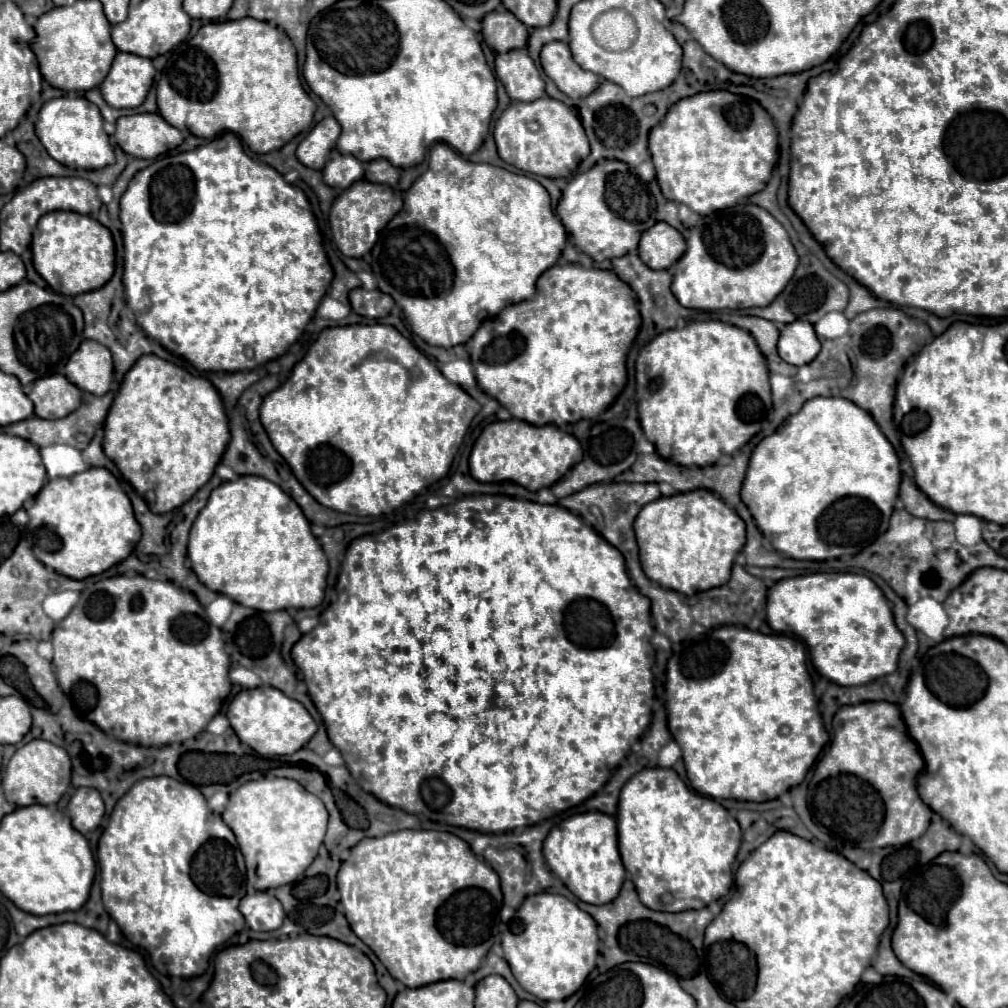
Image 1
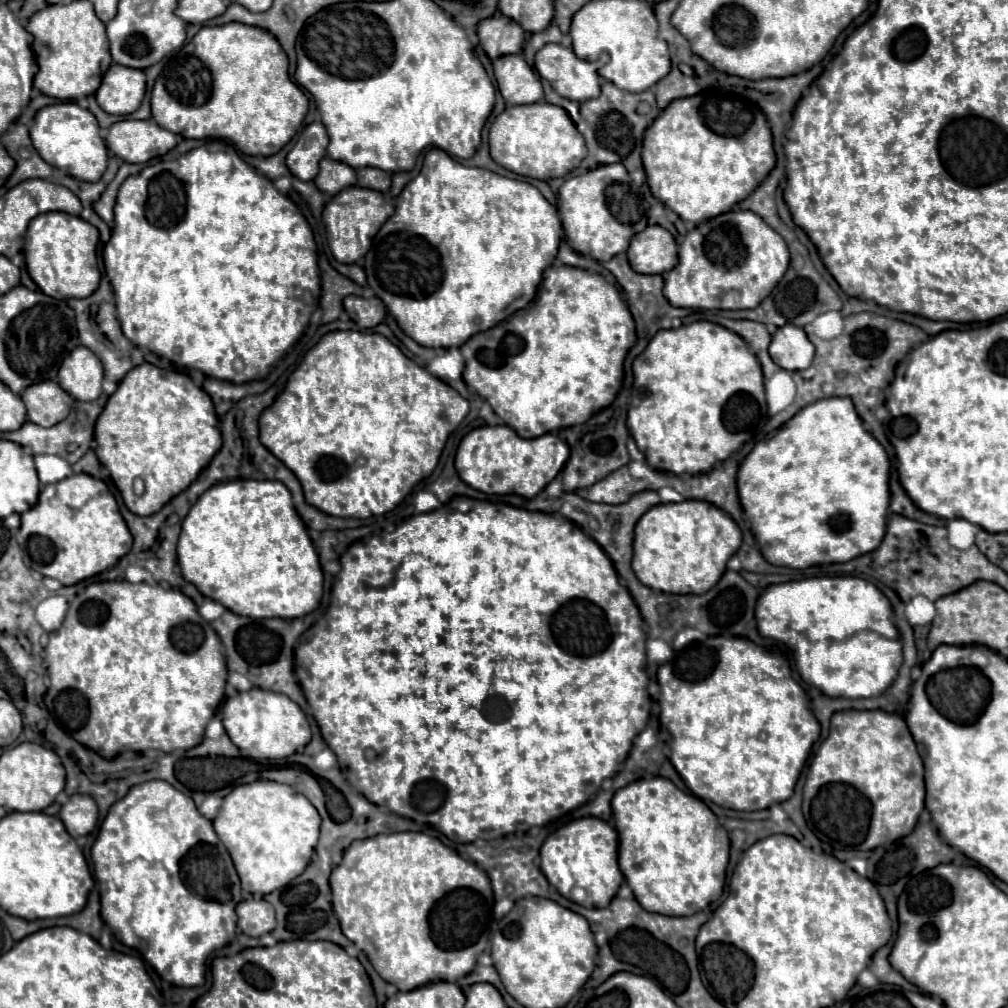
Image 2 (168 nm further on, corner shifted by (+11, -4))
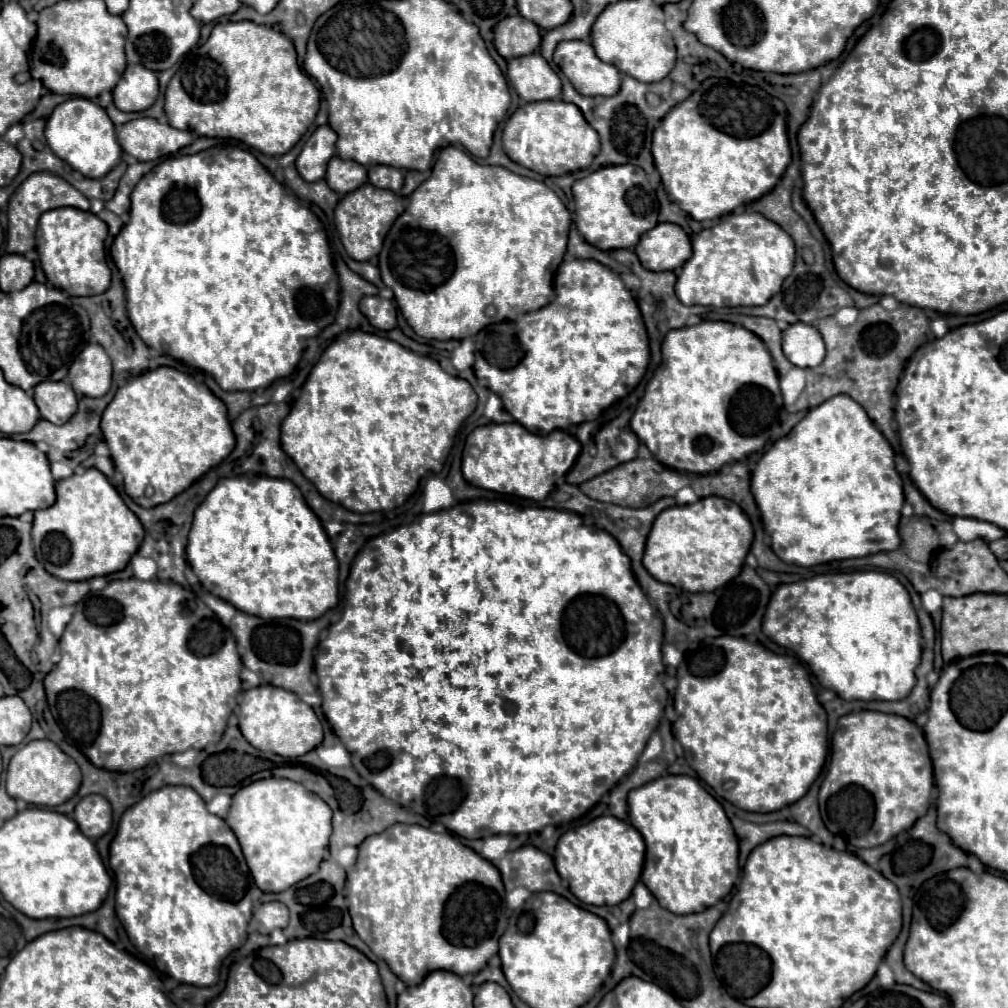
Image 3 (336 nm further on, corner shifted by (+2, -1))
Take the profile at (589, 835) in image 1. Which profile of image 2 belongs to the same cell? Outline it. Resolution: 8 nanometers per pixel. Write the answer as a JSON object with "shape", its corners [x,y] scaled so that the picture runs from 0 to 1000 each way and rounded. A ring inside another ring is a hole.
{"shape":[[[595,812],[569,813],[542,831],[536,841],[536,863],[563,893],[579,901],[601,901],[611,889],[619,867],[613,859],[613,825]]]}

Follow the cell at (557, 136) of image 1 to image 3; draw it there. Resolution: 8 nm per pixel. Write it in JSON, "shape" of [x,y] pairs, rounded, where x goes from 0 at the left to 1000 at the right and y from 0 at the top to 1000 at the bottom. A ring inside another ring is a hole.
{"shape":[[[557,98],[533,100],[517,104],[501,122],[499,150],[507,160],[533,170],[537,174],[553,176],[570,168],[584,166],[594,152],[594,136],[590,128],[580,120],[574,106]]]}

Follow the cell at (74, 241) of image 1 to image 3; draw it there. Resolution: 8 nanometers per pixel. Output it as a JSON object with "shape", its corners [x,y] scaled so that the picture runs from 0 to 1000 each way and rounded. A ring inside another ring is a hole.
{"shape":[[[59,205],[45,209],[37,225],[37,251],[47,279],[66,293],[98,293],[110,281],[110,269],[104,261],[106,223],[88,209]]]}

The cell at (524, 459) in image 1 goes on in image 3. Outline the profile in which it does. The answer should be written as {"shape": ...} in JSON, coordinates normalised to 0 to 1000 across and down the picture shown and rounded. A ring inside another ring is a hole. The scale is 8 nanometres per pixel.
{"shape":[[[485,420],[481,424],[473,424],[463,434],[457,465],[459,465],[459,473],[471,483],[493,487],[493,489],[503,489],[503,491],[513,491],[513,493],[521,493],[529,497],[539,497],[549,485],[551,475],[559,473],[566,465],[572,453],[574,453],[574,438],[561,428],[549,428],[537,434],[537,432],[525,430],[515,420]]]}

